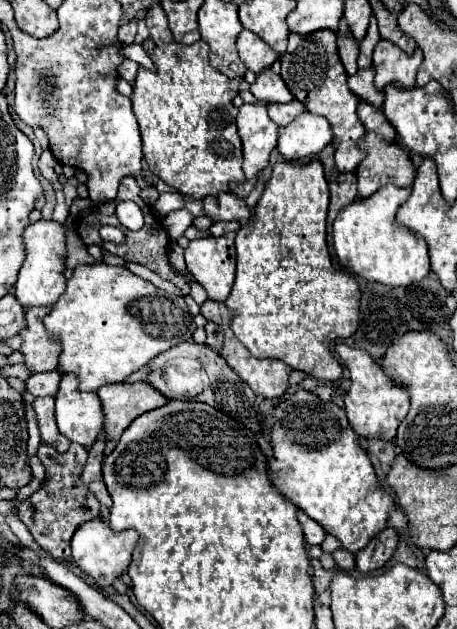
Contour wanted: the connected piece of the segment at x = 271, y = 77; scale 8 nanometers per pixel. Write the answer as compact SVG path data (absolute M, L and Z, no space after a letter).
M264 68L264 72L258 74L258 80L252 84L252 94L260 102L290 102L294 96L286 88L280 74L274 74L270 68Z

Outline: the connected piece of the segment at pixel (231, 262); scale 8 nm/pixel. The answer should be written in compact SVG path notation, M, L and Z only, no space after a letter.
M228 232L220 238L202 238L202 240L192 240L186 248L186 268L194 276L196 282L200 282L208 298L224 302L228 298L228 292L232 290L234 284L234 266L236 266L236 250L234 250L234 236L236 232Z

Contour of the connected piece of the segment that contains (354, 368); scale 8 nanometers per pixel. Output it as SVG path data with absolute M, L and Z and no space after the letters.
M336 344L336 354L348 366L350 380L352 380L352 388L346 392L346 398L344 398L350 426L358 436L364 436L364 438L392 440L396 436L400 422L408 414L408 408L410 408L408 392L404 390L404 386L398 386L388 374L384 374L382 366L374 362L374 358L368 356L368 352L364 352L362 348Z

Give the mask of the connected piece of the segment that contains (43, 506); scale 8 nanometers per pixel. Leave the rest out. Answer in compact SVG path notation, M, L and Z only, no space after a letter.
M42 444L38 448L38 456L46 468L46 484L18 506L18 518L26 524L42 550L50 552L54 558L70 560L70 540L76 528L82 522L96 518L100 512L100 502L96 500L96 496L92 496L92 492L88 492L88 488L84 488L80 478L80 470L84 470L88 450L84 446L80 448L80 444L72 444L68 452L60 454L56 452L56 448Z

